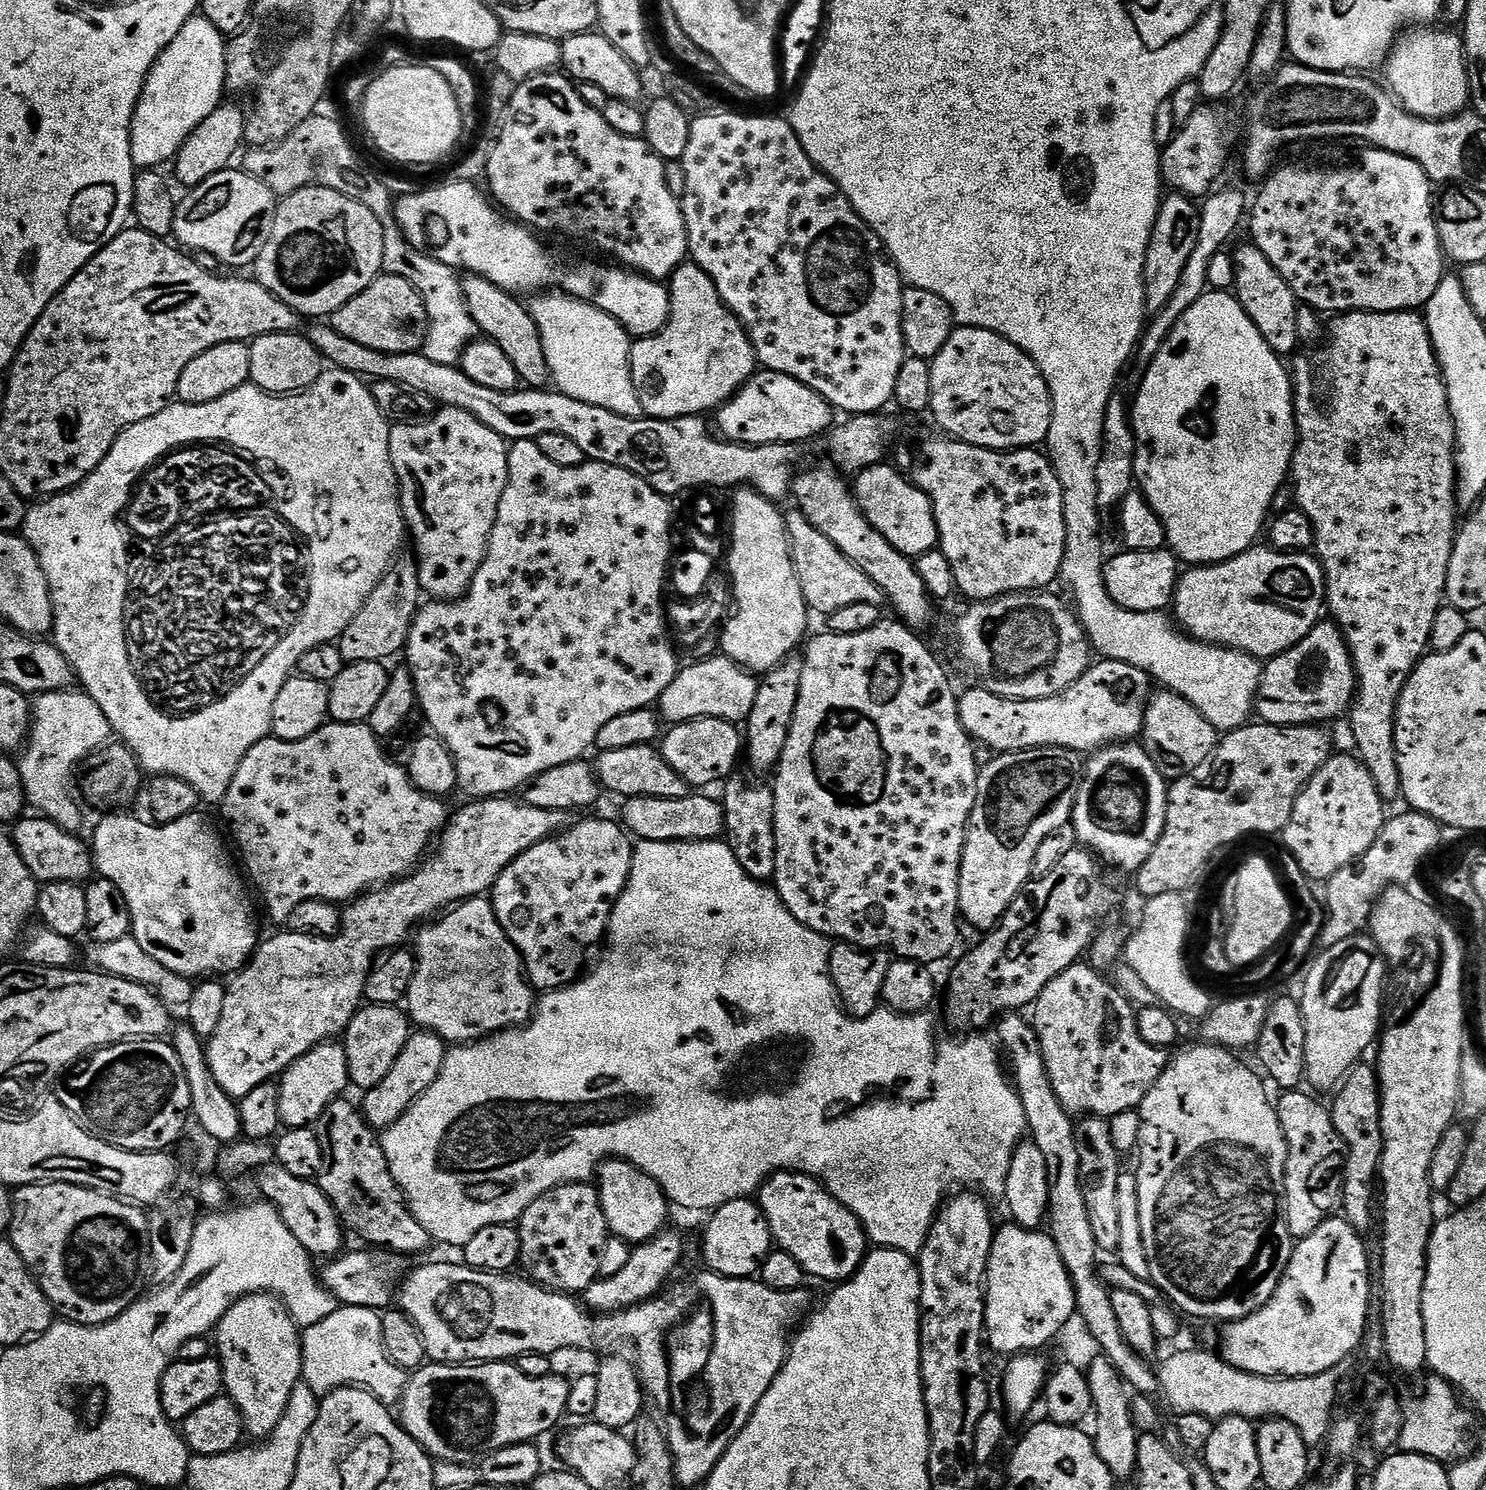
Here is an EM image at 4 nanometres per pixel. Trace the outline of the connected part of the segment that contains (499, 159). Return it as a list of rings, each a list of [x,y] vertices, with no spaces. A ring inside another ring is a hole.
[[[556,70],[519,81],[511,89],[507,112],[512,124],[501,126],[488,159],[486,181],[491,199],[509,217],[537,233],[553,232],[568,240],[581,240],[597,248],[604,258],[641,276],[671,281],[680,265],[689,259],[684,209],[677,196],[670,194],[670,186],[666,186],[665,161],[652,153],[647,142],[638,136],[618,134],[606,122],[603,112],[582,102],[579,87]]]

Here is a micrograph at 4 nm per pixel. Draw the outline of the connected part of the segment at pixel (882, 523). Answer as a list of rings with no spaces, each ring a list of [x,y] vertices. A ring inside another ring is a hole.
[[[881,462],[863,468],[854,480],[856,504],[862,514],[898,550],[903,556],[915,558],[933,551],[937,547],[940,535],[934,518],[932,500],[917,484],[912,483],[907,475],[895,472],[888,462]],[[856,480],[856,484],[855,484]]]

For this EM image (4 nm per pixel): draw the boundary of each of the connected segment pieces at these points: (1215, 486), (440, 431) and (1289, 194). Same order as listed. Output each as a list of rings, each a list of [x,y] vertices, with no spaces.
[[[1209,290],[1204,293],[1194,306],[1178,318],[1178,326],[1170,330],[1166,342],[1162,342],[1162,350],[1154,357],[1151,364],[1143,369],[1144,381],[1136,392],[1136,401],[1130,404],[1130,419],[1132,433],[1136,439],[1136,461],[1134,470],[1135,487],[1141,496],[1145,496],[1148,505],[1158,514],[1164,527],[1164,538],[1167,547],[1176,554],[1185,565],[1207,566],[1220,564],[1223,560],[1234,558],[1257,543],[1256,535],[1263,533],[1266,521],[1272,512],[1272,503],[1277,491],[1285,487],[1290,476],[1292,455],[1296,452],[1296,405],[1294,403],[1294,389],[1289,369],[1284,368],[1285,361],[1277,356],[1270,346],[1266,346],[1266,338],[1258,334],[1258,326],[1246,318],[1246,310],[1237,302],[1231,291]]]
[[[445,407],[415,424],[392,424],[387,434],[390,438],[390,462],[400,487],[400,509],[410,544],[412,540],[416,547],[414,559],[421,593],[433,601],[458,600],[468,591],[478,566],[482,566],[488,539],[498,518],[498,502],[508,481],[509,441],[494,434],[490,426],[482,426],[474,414]]]
[[[1371,146],[1363,149],[1365,152],[1361,154],[1360,161],[1357,162],[1353,168],[1280,168],[1277,167],[1275,171],[1271,173],[1263,181],[1264,184],[1260,188],[1260,193],[1256,196],[1256,201],[1251,201],[1250,204],[1250,224],[1252,220],[1252,236],[1250,236],[1251,243],[1258,246],[1258,250],[1262,250],[1262,254],[1266,254],[1266,258],[1270,258],[1270,266],[1274,266],[1274,270],[1278,270],[1278,274],[1282,274],[1282,278],[1286,278],[1286,286],[1290,286],[1290,290],[1294,290],[1297,301],[1301,305],[1307,306],[1309,309],[1315,310],[1317,313],[1332,312],[1331,314],[1343,314],[1345,312],[1407,312],[1409,310],[1423,309],[1430,302],[1430,298],[1434,298],[1434,290],[1438,290],[1438,286],[1443,282],[1446,275],[1446,257],[1442,246],[1440,245],[1440,239],[1438,238],[1438,228],[1436,226],[1436,213],[1434,211],[1434,185],[1431,180],[1428,179],[1426,170],[1422,170],[1422,166],[1418,166],[1418,162],[1414,162],[1410,158],[1406,158],[1402,154],[1394,154],[1393,152],[1387,152],[1381,148],[1373,148]]]

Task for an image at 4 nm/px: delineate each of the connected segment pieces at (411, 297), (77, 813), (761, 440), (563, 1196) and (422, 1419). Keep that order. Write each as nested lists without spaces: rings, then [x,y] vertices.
[[[387,274],[377,276],[376,281],[362,290],[362,294],[350,298],[346,306],[342,306],[331,316],[330,323],[345,338],[359,342],[361,346],[370,346],[370,350],[382,350],[386,354],[421,351],[428,333],[426,306],[418,290],[414,290],[414,286],[406,282],[406,278]]]
[[[67,688],[39,693],[30,708],[25,752],[18,760],[27,803],[67,832],[77,833],[82,824],[82,812],[76,801],[68,800],[72,772],[84,758],[99,751],[111,736],[109,720],[86,692]]]
[[[767,370],[757,371],[739,388],[727,402],[720,405],[715,413],[719,435],[734,444],[795,444],[803,445],[803,440],[812,440],[815,436],[823,437],[833,427],[834,409],[810,386],[790,378],[790,374],[778,374]]]
[[[595,1183],[563,1184],[546,1190],[525,1210],[519,1218],[521,1269],[525,1268],[527,1279],[551,1288],[554,1292],[565,1294],[582,1294],[600,1276],[602,1250],[606,1250],[606,1242],[610,1238],[606,1214],[602,1210],[600,1190]]]
[[[428,1362],[415,1369],[408,1380],[408,1385],[404,1388],[404,1397],[400,1400],[400,1412],[398,1408],[398,1419],[404,1425],[404,1429],[413,1436],[419,1444],[424,1447],[424,1451],[432,1457],[433,1461],[454,1462],[455,1464],[472,1464],[481,1458],[491,1454],[494,1450],[502,1450],[506,1446],[515,1444],[526,1444],[539,1441],[539,1436],[543,1432],[548,1432],[560,1420],[560,1412],[566,1409],[566,1398],[568,1397],[569,1381],[563,1380],[557,1374],[546,1376],[528,1376],[519,1366],[512,1362],[469,1362],[466,1364],[441,1364],[439,1362]]]

